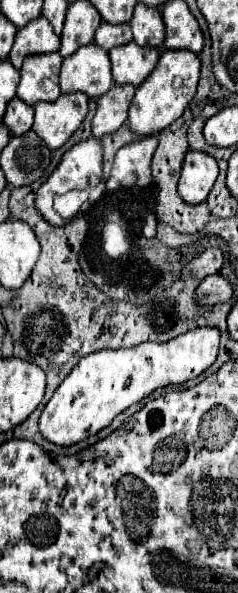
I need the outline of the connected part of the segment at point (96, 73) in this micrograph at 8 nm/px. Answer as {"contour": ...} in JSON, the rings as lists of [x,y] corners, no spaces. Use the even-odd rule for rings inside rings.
{"contour":[[[88,44],[68,56],[60,70],[62,92],[80,90],[88,98],[98,98],[114,84],[108,52],[96,44]]]}

